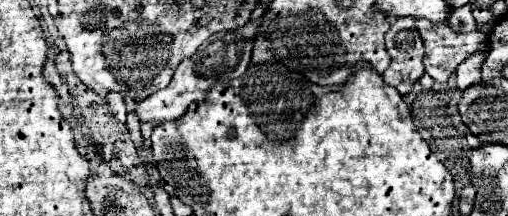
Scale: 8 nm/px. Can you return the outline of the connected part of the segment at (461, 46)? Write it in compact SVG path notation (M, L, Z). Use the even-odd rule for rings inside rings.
M417 19L417 31L425 43L425 71L437 83L445 83L455 67L475 55L479 45L487 39L487 33L483 31L455 33L447 25L433 25L425 19Z

